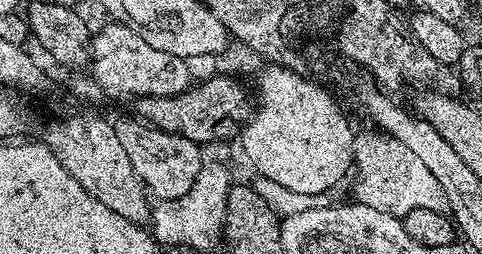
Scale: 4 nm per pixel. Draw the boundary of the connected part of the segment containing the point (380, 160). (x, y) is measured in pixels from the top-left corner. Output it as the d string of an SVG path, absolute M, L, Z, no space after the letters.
M380 130L371 131L362 136L360 133L355 148L355 168L361 171L361 177L357 180L356 199L372 206L374 210L383 210L383 214L398 218L406 216L411 210L445 212L449 206L447 194L426 163L393 136L387 136Z

